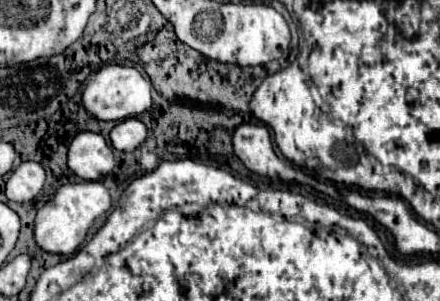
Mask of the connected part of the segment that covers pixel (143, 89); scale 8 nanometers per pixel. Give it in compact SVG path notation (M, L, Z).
M105 65L92 73L85 83L83 107L95 119L119 121L125 117L135 117L151 107L151 83L135 67Z

